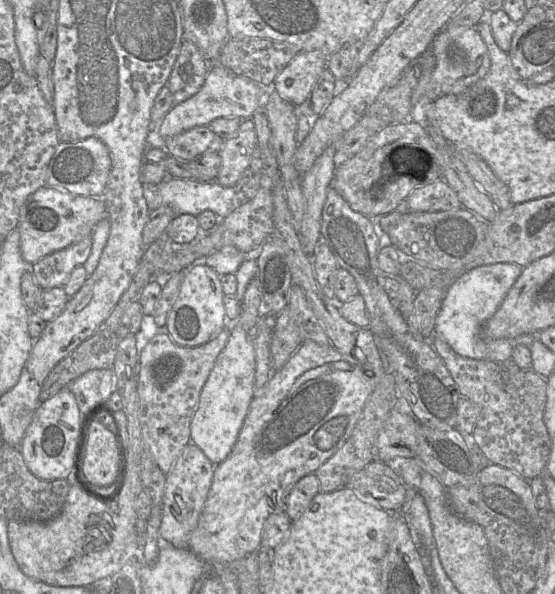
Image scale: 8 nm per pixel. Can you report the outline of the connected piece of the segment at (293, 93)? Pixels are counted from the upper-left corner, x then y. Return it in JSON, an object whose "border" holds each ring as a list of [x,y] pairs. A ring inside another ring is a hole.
{"border":[[[299,52],[276,76],[273,88],[294,106],[310,98],[312,88],[325,68],[328,57],[322,52]]]}

